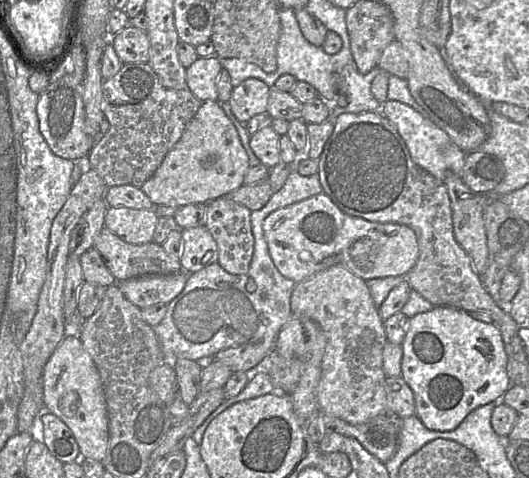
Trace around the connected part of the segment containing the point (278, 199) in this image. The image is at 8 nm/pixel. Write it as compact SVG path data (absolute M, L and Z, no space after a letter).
M292 170L282 186L273 193L267 204L251 211L250 221L254 250L249 269L245 274L233 275L218 263L190 273L182 292L167 304L162 321L152 327L161 345L166 364L178 358L205 362L227 348L248 343L273 343L281 328L290 319L291 294L295 282L284 277L270 257L263 232L263 221L273 211L322 193L319 174L302 176Z

